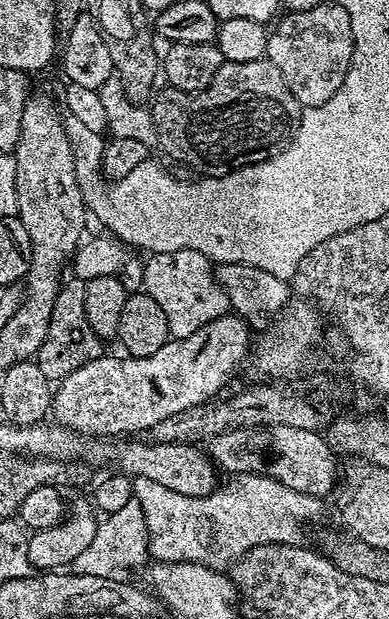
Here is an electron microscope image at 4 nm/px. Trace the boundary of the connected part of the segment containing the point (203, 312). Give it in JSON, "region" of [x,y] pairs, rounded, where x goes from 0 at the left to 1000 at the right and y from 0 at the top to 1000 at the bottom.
{"region":[[[504,404],[378,412],[365,428],[365,465],[378,478],[393,481],[401,494],[422,501],[422,514],[432,514],[432,533],[447,546],[504,540],[514,527],[594,502],[586,481],[558,459],[542,420]]]}

